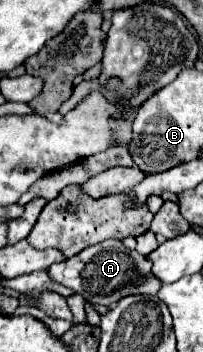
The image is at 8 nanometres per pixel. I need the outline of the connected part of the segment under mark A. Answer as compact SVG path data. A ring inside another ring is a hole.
M105 240L101 244L89 246L83 252L75 254L73 258L53 264L49 268L49 276L55 282L65 284L73 292L87 298L87 302L103 306L109 306L129 294L157 294L159 288L163 286L161 280L155 280L155 276L151 276L151 262L145 256L137 254L135 250L125 248L121 240ZM85 272L87 272L87 288L85 288Z

